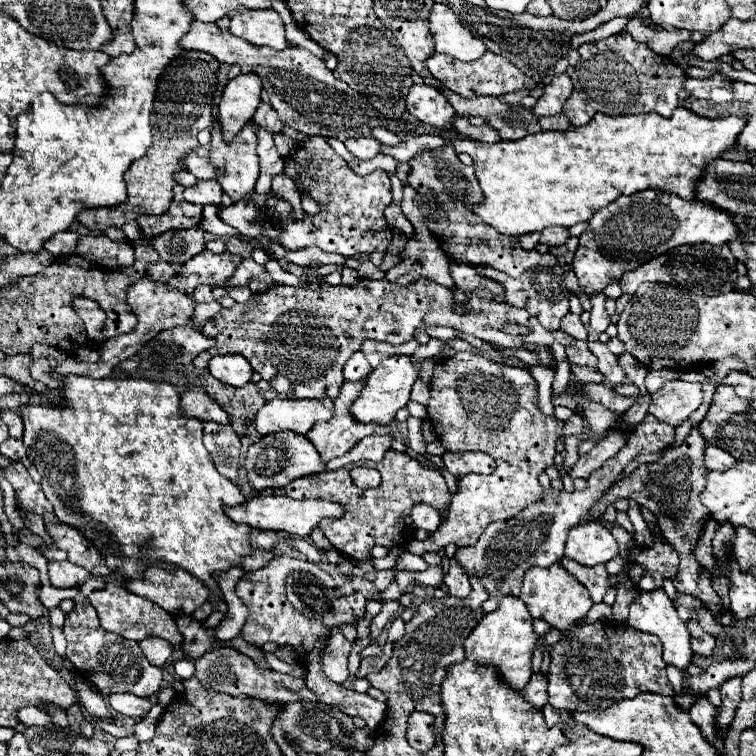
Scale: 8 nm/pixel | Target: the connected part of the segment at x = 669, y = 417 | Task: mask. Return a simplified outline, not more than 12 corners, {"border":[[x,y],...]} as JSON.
{"border":[[673,380],[649,414],[677,428],[701,406],[701,384]]}

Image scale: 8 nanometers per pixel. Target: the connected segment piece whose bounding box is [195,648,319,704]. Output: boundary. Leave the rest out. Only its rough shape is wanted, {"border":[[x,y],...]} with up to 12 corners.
{"border":[[235,648],[195,660],[205,688],[269,704],[319,702],[303,678]]}

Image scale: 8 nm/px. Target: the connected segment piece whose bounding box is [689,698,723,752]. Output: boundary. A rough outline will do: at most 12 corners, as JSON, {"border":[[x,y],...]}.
{"border":[[707,698],[693,704],[689,716],[719,752],[723,740],[715,740],[717,708]]}

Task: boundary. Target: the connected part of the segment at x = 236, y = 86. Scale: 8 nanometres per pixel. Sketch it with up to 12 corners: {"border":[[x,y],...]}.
{"border":[[255,74],[227,82],[219,126],[227,144],[253,120],[263,86]]}

